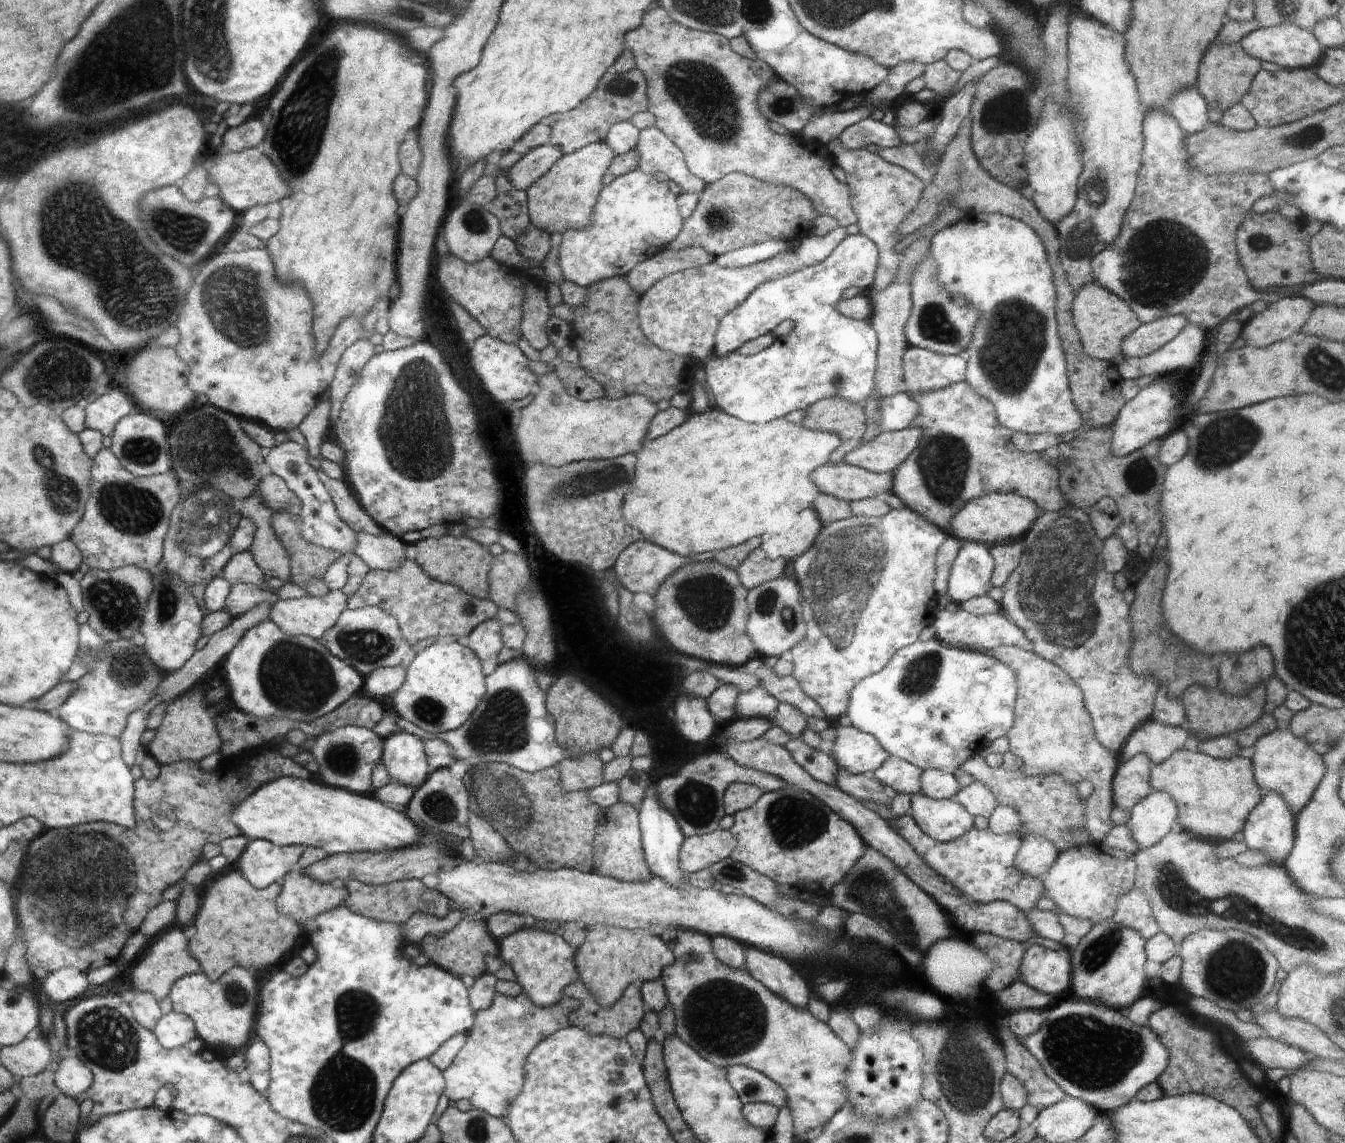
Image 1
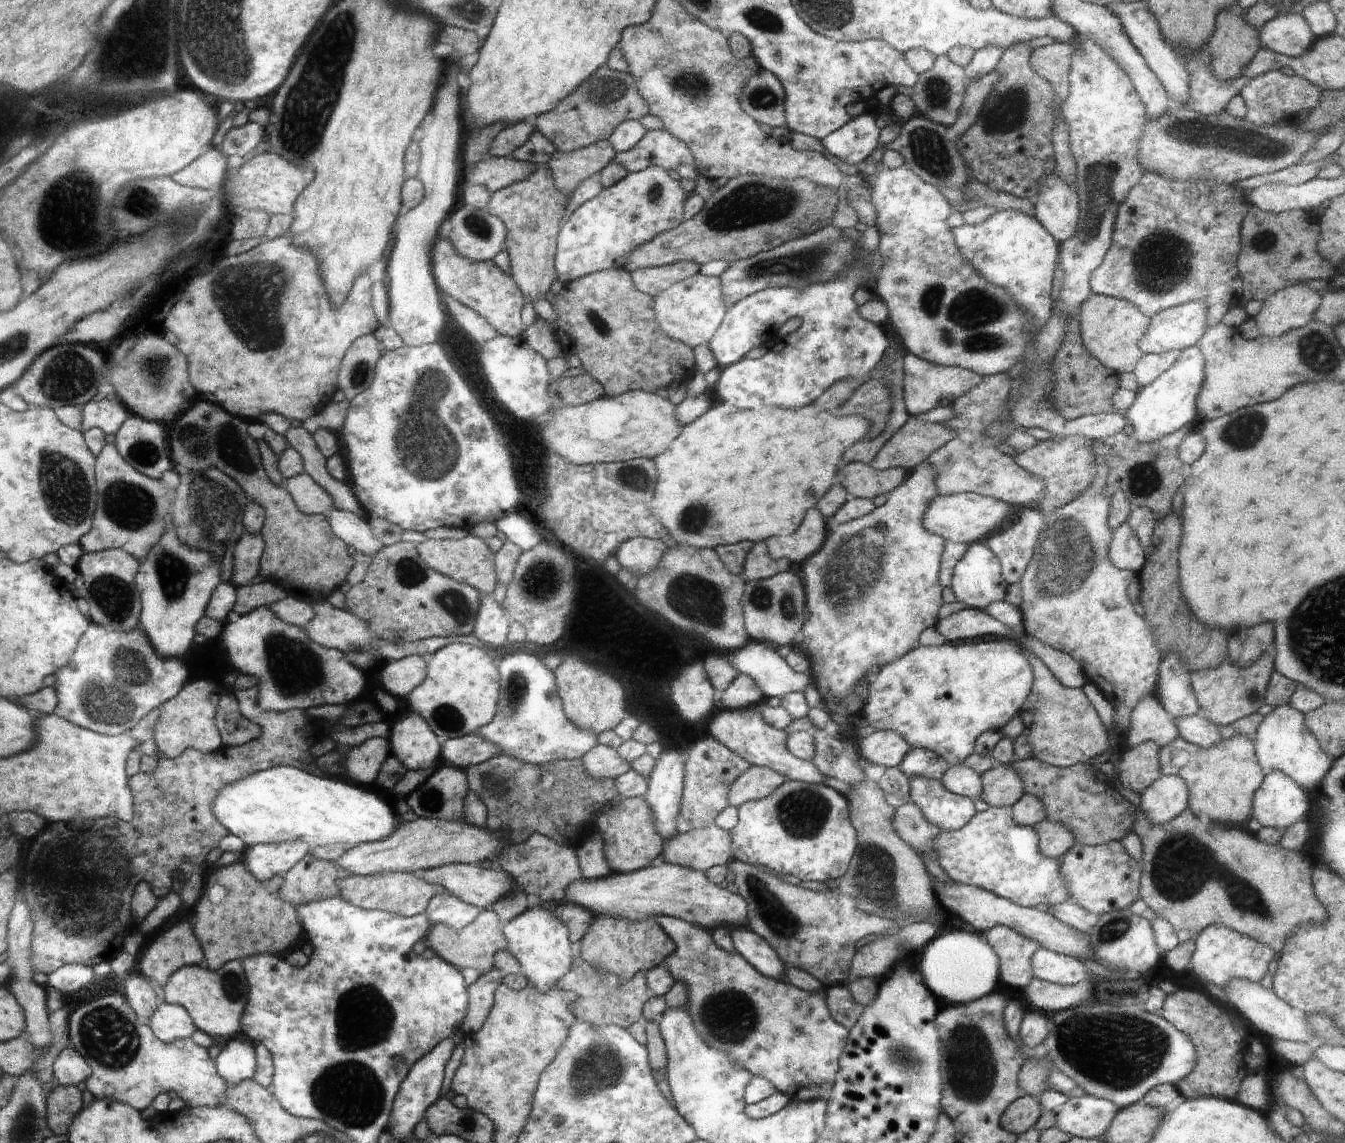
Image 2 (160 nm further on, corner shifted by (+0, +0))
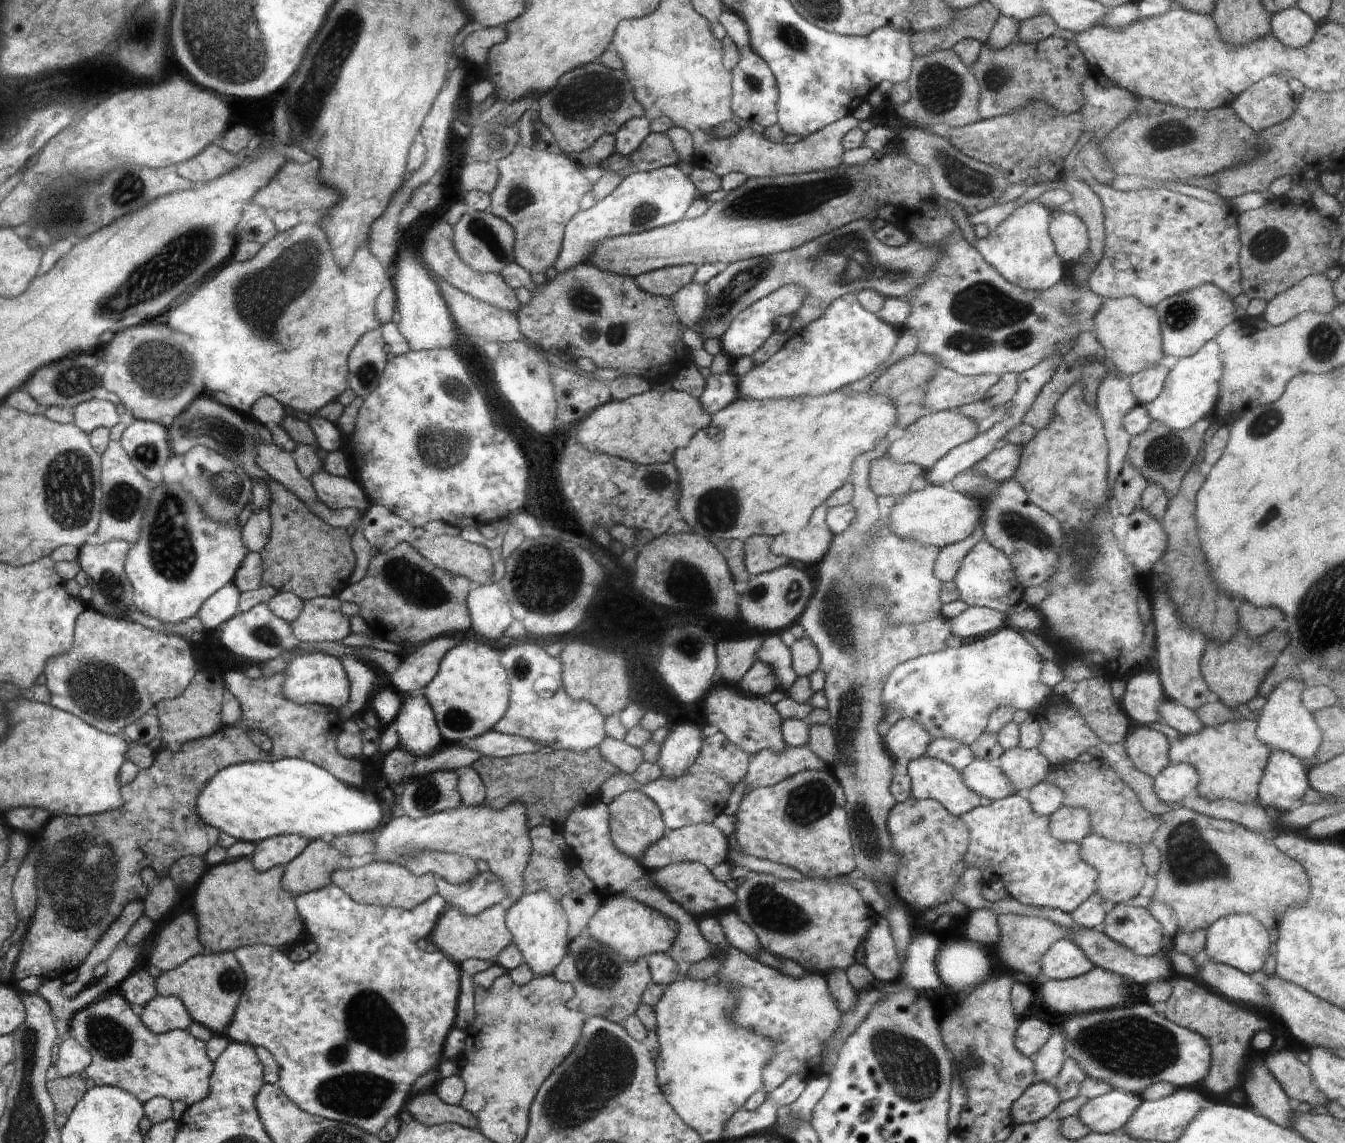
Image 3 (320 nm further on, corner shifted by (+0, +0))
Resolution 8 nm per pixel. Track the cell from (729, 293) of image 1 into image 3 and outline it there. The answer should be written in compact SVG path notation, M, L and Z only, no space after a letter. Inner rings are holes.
M692 281L689 285L683 286L674 296L674 304L678 306L678 316L684 327L696 330L695 324L704 314L708 298L705 284Z

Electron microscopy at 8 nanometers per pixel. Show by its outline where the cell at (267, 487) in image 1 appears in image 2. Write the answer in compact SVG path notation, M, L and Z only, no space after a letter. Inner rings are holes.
M306 472L294 475L282 484L287 492L292 495L295 505L299 511L310 515L326 515L332 509L333 498Z

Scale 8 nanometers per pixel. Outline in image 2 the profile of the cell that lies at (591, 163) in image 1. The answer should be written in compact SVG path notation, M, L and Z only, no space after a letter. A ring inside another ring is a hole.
M602 139L575 151L556 150L548 164L557 187L569 198L582 180L600 172L614 160L614 149L609 139Z

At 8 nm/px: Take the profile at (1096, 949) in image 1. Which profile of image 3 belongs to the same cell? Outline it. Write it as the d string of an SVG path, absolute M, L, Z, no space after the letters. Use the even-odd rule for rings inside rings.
M1116 903L1105 918L1104 933L1143 957L1162 951L1163 928L1147 908Z

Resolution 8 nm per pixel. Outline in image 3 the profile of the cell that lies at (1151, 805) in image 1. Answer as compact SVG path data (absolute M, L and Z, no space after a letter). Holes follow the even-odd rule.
M1189 762L1170 763L1153 778L1153 789L1159 801L1176 805L1186 795L1196 792L1199 776Z

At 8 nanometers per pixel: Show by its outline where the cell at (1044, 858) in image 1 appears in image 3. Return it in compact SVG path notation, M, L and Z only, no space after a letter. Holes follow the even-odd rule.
M1062 806L1049 816L1050 834L1059 841L1080 843L1091 833L1089 818L1089 810Z

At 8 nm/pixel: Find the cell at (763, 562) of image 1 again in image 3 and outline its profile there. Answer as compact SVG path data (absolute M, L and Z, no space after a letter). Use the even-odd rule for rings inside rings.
M750 536L746 540L745 567L750 576L759 575L788 564L784 555L775 555L772 551L770 536Z

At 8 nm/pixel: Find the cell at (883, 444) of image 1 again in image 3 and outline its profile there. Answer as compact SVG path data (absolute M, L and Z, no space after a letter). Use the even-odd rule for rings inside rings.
M953 410L926 412L916 422L905 428L902 438L891 443L887 456L899 463L920 465L927 472L953 448L971 441L978 433L977 422L965 414Z

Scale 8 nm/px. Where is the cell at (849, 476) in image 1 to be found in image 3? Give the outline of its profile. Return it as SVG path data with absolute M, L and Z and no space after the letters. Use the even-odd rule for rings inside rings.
M886 456L874 459L869 470L871 491L880 495L893 496L897 499L910 492L913 485L919 485L925 470L914 463L899 463Z

